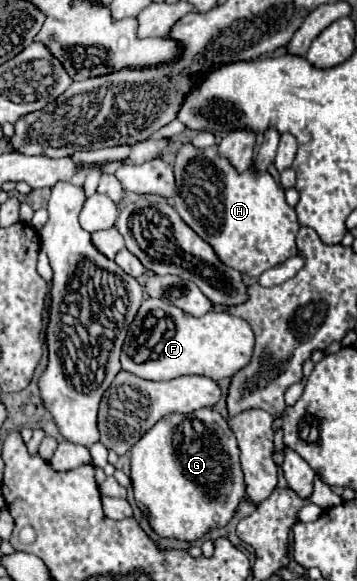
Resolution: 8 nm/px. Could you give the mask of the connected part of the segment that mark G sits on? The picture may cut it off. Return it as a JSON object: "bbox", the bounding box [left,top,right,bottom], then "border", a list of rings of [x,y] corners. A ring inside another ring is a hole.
{"bbox":[131,408,245,542],"border":[[[201,408],[191,414],[191,424],[185,422],[187,416],[171,414],[131,448],[131,484],[135,504],[157,536],[195,542],[235,516],[245,496],[245,478],[237,440],[219,412]]]}

